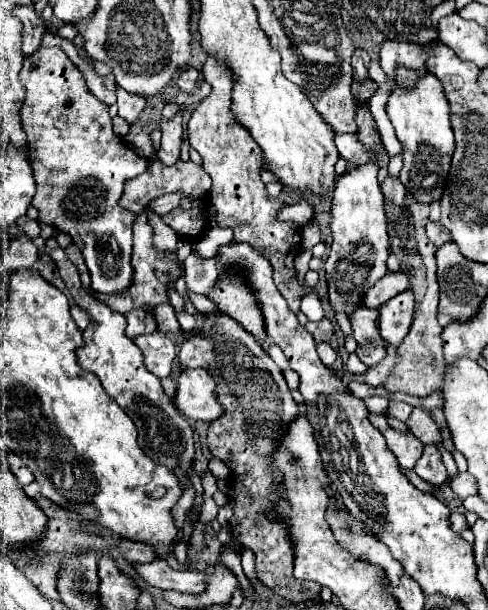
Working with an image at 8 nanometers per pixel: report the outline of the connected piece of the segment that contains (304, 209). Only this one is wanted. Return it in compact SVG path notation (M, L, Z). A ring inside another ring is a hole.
M301 201L297 205L287 205L277 211L279 221L293 221L299 227L305 227L313 217L313 207L307 201Z

